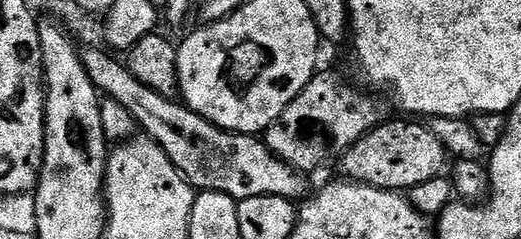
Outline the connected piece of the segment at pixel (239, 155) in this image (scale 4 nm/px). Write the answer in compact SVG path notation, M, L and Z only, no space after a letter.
M83 46L81 53L85 72L89 80L93 80L95 89L106 97L108 94L118 109L131 115L137 126L143 129L140 131L163 149L165 156L173 160L187 183L194 186L196 191L221 192L236 200L266 194L292 200L308 197L308 179L285 164L278 155L271 153L263 140L250 134L233 134L230 130L222 130L190 110L182 101L161 96L153 92L153 88L145 88L145 84L130 74L120 59L119 62L115 59L118 58L116 55L106 49Z

